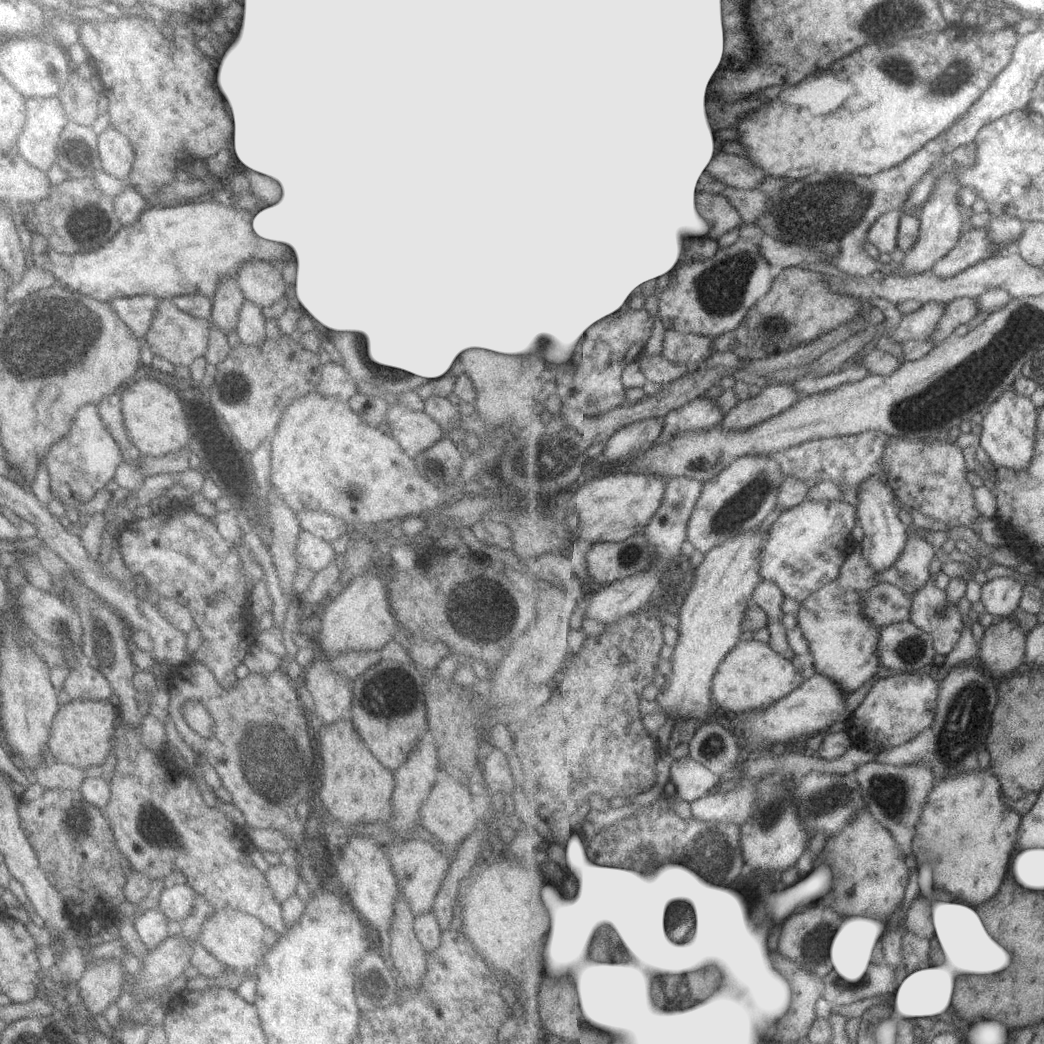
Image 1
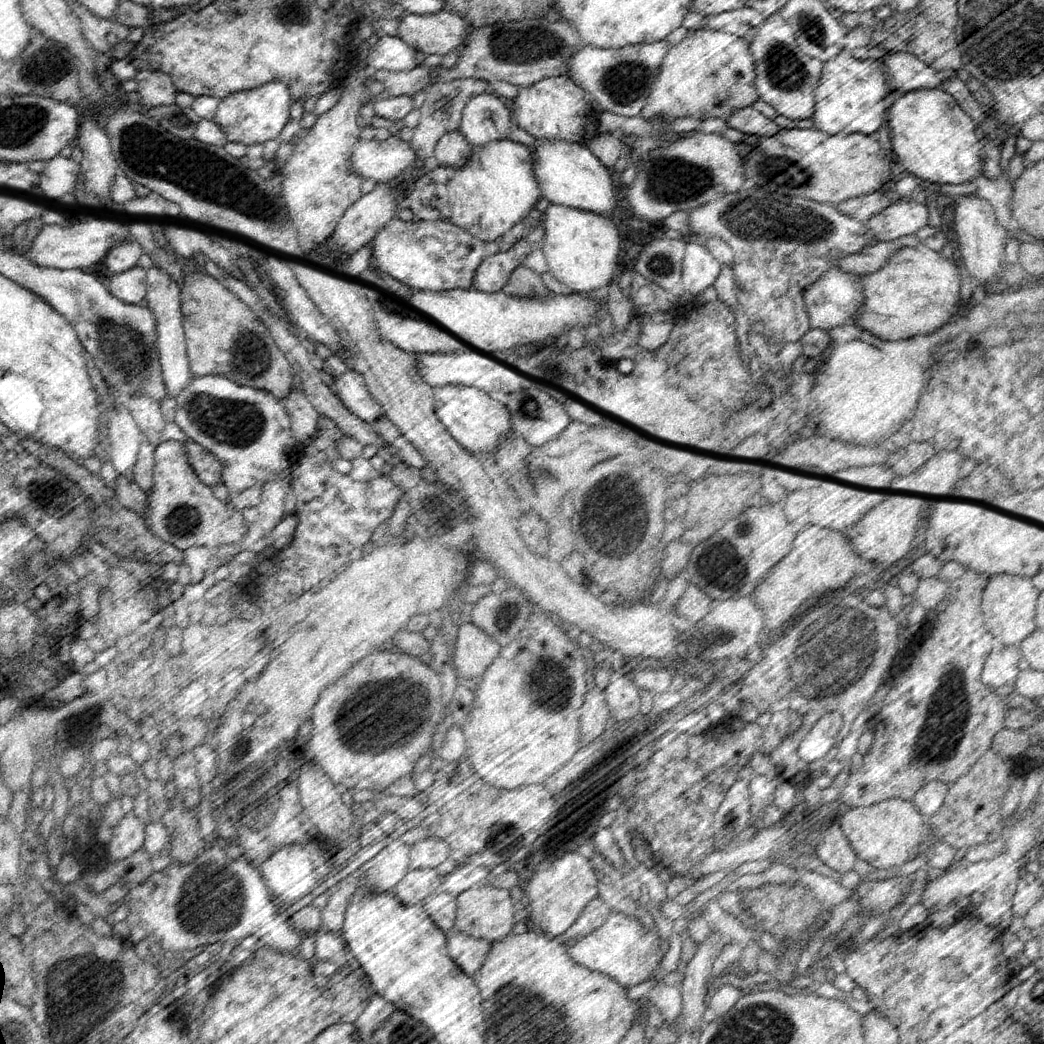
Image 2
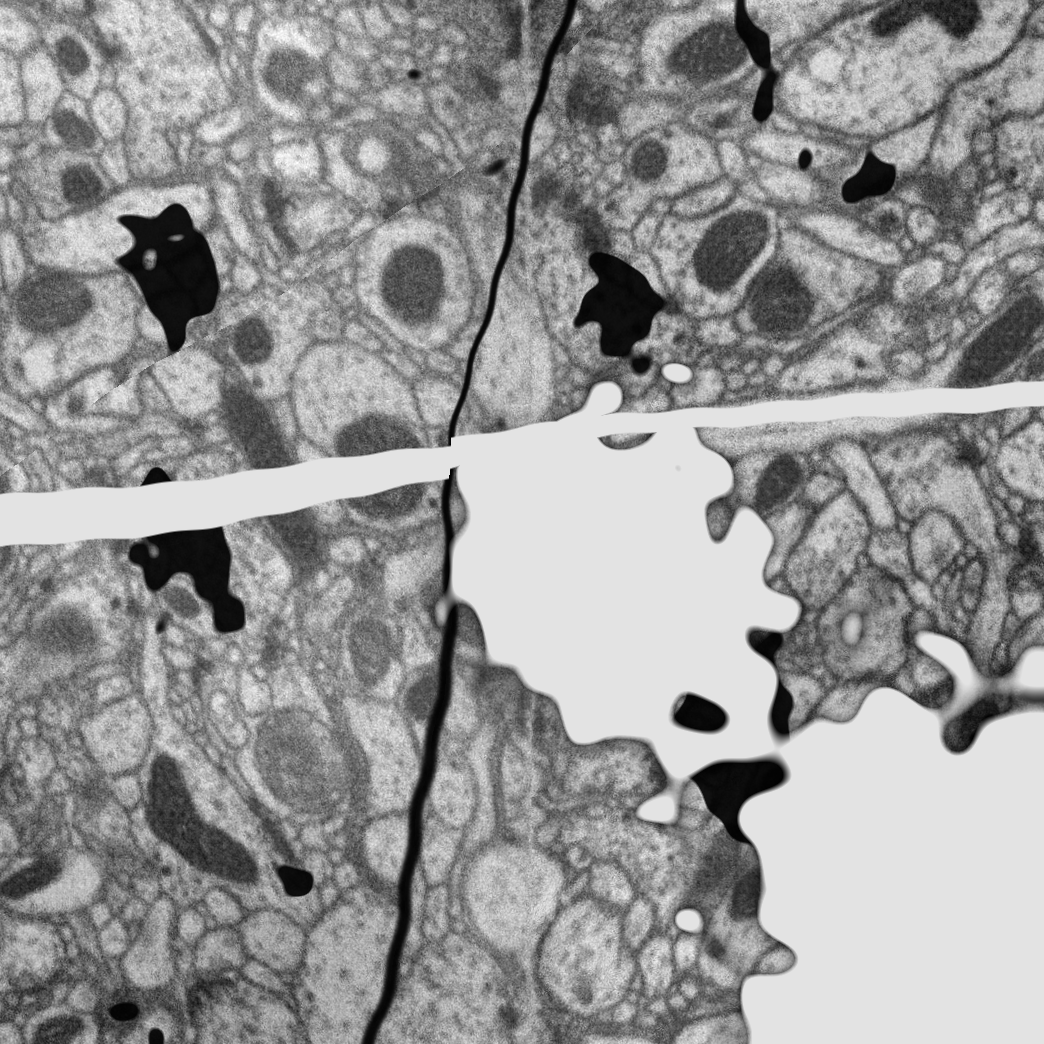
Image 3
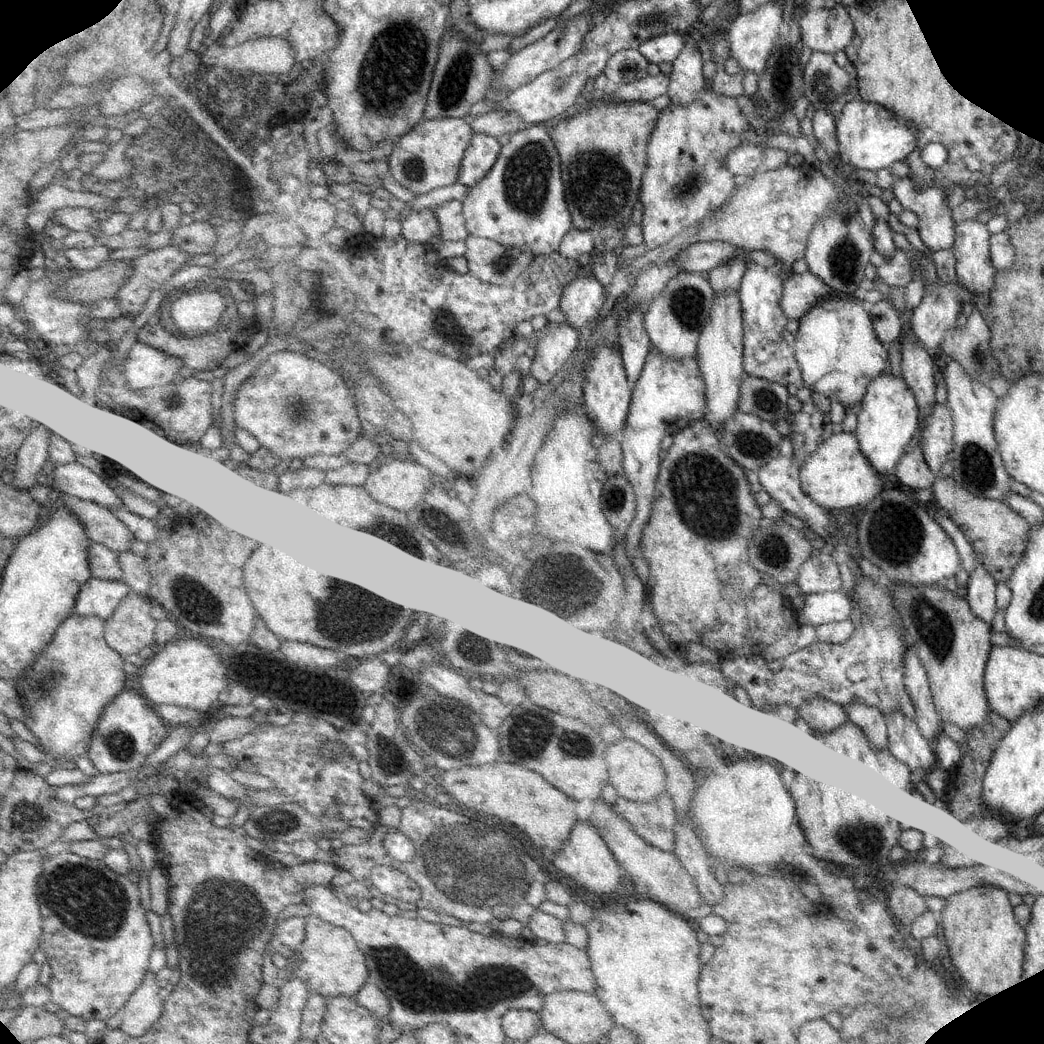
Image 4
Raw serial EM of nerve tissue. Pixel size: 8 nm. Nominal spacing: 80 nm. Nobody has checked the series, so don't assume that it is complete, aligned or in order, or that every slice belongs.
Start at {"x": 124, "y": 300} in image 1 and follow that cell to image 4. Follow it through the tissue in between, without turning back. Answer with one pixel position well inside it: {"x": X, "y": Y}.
{"x": 98, "y": 599}

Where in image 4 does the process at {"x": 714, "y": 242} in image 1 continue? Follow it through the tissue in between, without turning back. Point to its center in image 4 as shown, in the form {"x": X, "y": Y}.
{"x": 481, "y": 158}

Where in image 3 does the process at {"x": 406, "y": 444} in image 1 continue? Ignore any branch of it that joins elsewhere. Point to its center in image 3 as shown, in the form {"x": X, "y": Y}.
{"x": 439, "y": 401}

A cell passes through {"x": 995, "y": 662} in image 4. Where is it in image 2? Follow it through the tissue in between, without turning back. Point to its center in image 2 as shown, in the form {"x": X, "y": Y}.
{"x": 851, "y": 94}

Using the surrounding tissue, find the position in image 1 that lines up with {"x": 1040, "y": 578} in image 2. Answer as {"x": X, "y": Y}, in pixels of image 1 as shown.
{"x": 253, "y": 975}

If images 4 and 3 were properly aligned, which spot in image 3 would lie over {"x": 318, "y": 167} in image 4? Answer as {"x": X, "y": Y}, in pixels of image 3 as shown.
{"x": 576, "y": 89}

